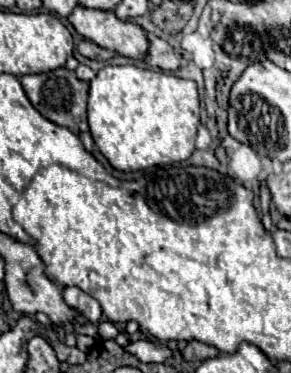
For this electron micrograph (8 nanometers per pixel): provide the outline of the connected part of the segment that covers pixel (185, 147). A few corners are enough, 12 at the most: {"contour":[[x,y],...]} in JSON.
{"contour":[[134,64],[90,82],[88,124],[120,172],[182,162],[196,82]]}

